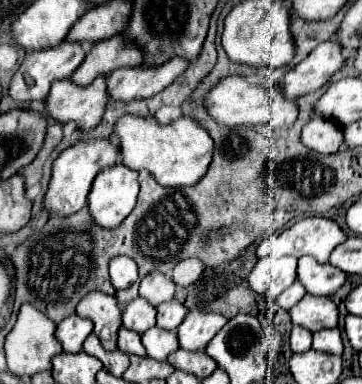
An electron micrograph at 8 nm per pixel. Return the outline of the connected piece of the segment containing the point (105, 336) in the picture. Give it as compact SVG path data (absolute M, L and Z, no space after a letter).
M104 292L86 294L86 298L76 306L76 314L94 322L94 334L104 350L116 350L118 328L122 326L122 312L114 296L108 296Z

